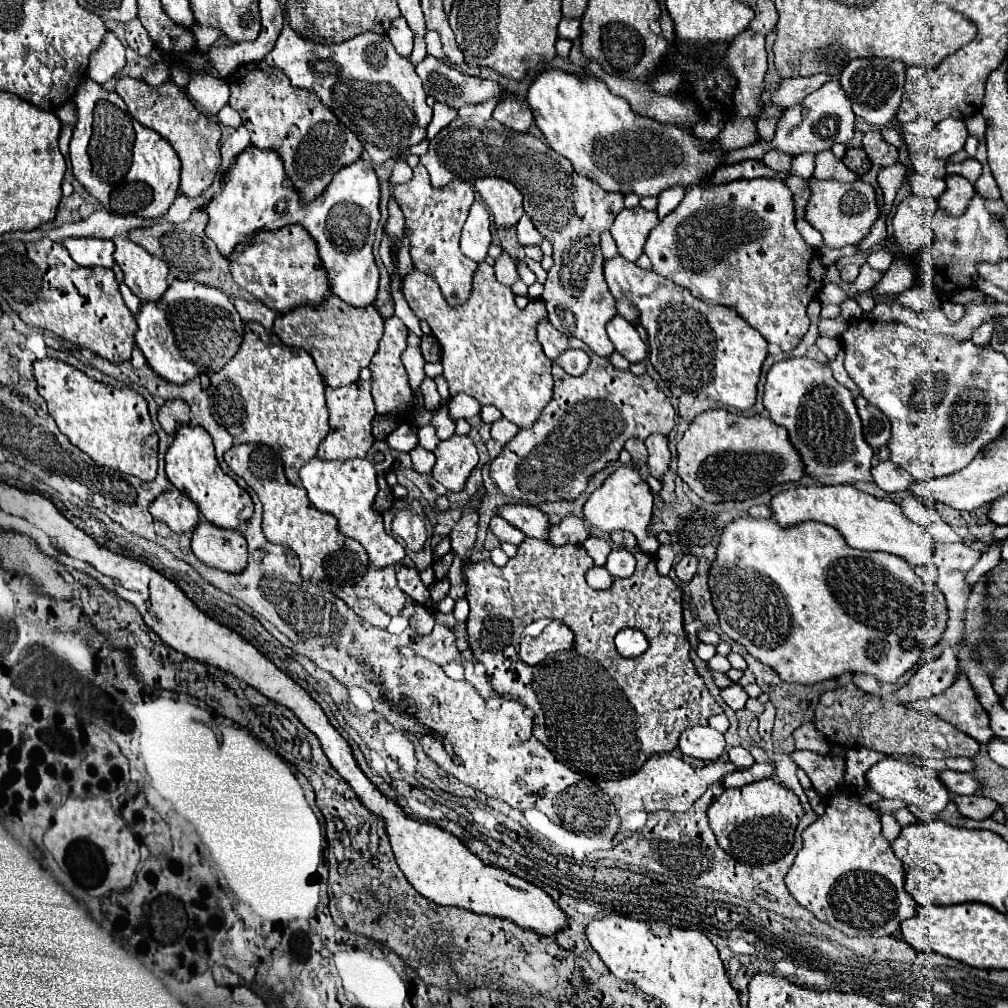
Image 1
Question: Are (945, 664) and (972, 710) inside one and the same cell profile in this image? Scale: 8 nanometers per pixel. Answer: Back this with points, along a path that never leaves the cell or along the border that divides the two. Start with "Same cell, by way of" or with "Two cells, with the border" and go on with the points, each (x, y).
Two cells, with the border (903, 705), (942, 694), (949, 686), (953, 685), (958, 671), (961, 670)

